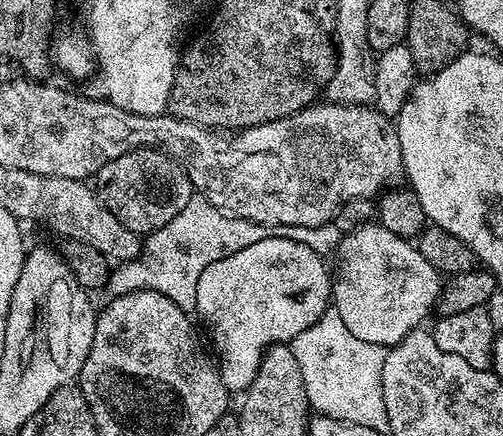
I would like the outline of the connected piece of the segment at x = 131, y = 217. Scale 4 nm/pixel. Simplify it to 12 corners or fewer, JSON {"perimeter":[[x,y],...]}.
{"perimeter":[[130,149],[93,178],[103,206],[140,235],[193,196],[187,172]]}

